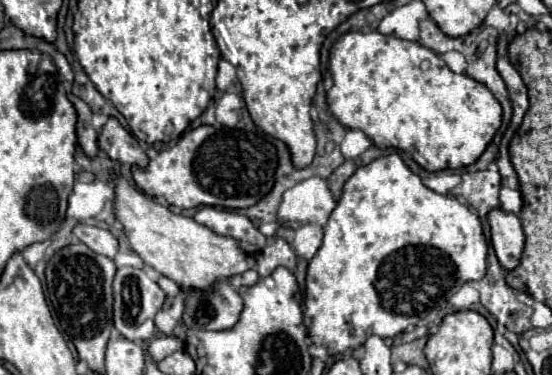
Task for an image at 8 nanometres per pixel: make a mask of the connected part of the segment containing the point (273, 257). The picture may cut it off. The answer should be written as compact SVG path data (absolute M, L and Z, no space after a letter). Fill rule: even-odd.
M274 237L258 253L256 271L260 273L260 277L268 277L268 273L272 273L272 269L276 269L276 267L286 267L290 271L294 271L294 267L296 267L296 253L288 245L288 241L280 239L280 237Z

